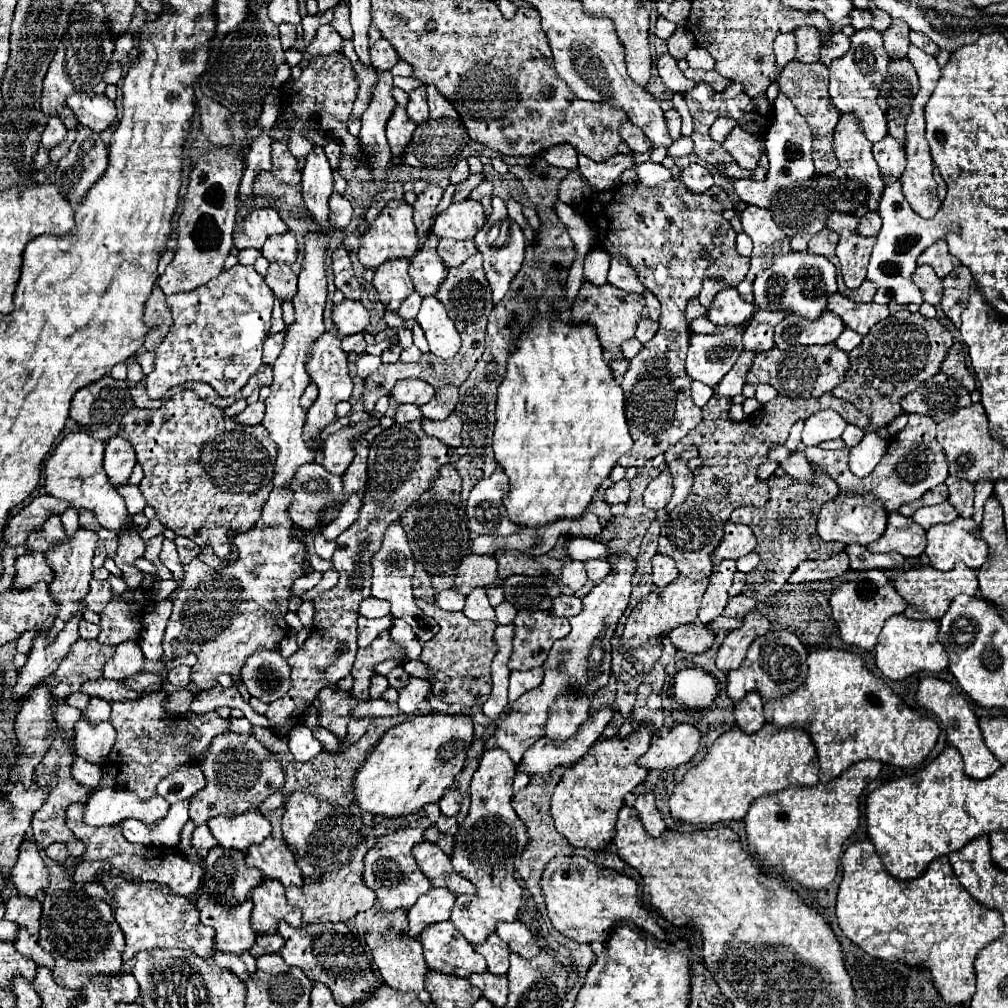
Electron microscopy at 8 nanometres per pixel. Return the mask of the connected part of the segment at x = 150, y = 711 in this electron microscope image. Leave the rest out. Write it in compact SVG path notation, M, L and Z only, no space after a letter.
M148 693L136 701L116 701L112 703L110 723L116 729L116 743L108 753L104 763L104 773L100 787L124 787L126 791L136 793L140 799L150 799L156 795L156 783L182 767L184 763L202 761L208 753L212 737L226 733L230 721L222 719L218 713L186 713L184 717L170 715L164 707L166 693Z

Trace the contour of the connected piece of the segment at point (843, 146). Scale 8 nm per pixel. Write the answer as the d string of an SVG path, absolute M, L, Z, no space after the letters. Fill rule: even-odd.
M842 115L834 129L834 153L848 179L868 191L868 211L878 211L884 181L880 179L878 165L872 157L872 143L850 115Z

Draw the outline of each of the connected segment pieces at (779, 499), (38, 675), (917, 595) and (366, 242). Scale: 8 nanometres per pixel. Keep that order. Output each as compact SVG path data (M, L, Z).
M772 477L770 479L770 499L764 507L740 507L730 515L732 523L748 525L756 539L756 551L760 553L760 563L756 569L746 573L744 595L754 597L758 601L768 601L774 597L786 583L790 573L808 559L830 559L832 555L844 551L844 543L826 543L816 533L816 521L820 507L832 495L824 495L824 499L810 497L808 483L794 483L790 477Z
M66 623L64 631L60 631L60 635L56 635L52 643L48 643L48 631L40 631L32 643L28 661L18 675L18 683L12 695L16 699L22 699L30 693L34 685L48 679L56 671L56 667L60 665L60 661L64 659L64 655L70 651L72 643L78 637L80 637L78 623Z
M956 563L956 567L952 571L946 571L946 573L938 571L930 565L922 565L922 567L912 567L912 569L904 571L902 575L898 575L898 579L894 581L894 589L908 603L908 609L904 611L904 615L908 619L938 621L944 617L944 613L948 611L948 607L956 595L960 595L960 593L976 595L978 579L976 579L976 571L970 567L964 567L964 563Z
M390 201L382 209L382 213L370 223L360 241L362 243L358 251L358 261L368 269L376 269L388 259L412 259L412 255L416 255L418 251L418 237L412 223L412 207L406 201Z

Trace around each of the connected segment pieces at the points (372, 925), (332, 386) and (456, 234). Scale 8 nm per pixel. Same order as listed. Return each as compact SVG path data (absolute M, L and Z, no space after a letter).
M374 905L368 911L356 915L356 929L358 929L358 935L362 935L364 941L368 943L372 957L374 957L374 963L378 965L384 983L396 991L402 991L402 993L412 991L420 997L422 1003L430 1005L432 1003L430 995L424 989L428 965L426 965L424 955L422 955L422 943L408 937L408 919L406 919L404 909L398 909L394 913L386 913L378 905Z
M332 327L332 331L324 331L320 335L320 339L316 339L312 343L312 347L308 351L308 359L306 359L306 371L308 371L310 379L318 385L320 393L318 393L318 399L314 401L314 405L308 409L304 437L316 439L320 435L320 431L324 429L324 425L334 421L336 403L350 399L350 393L352 393L352 379L348 375L348 361L346 361L346 353L340 347L340 337L336 335L336 327Z
M464 199L452 203L446 211L442 211L434 225L432 233L438 237L452 237L452 239L474 239L474 235L484 225L484 209L474 199Z

